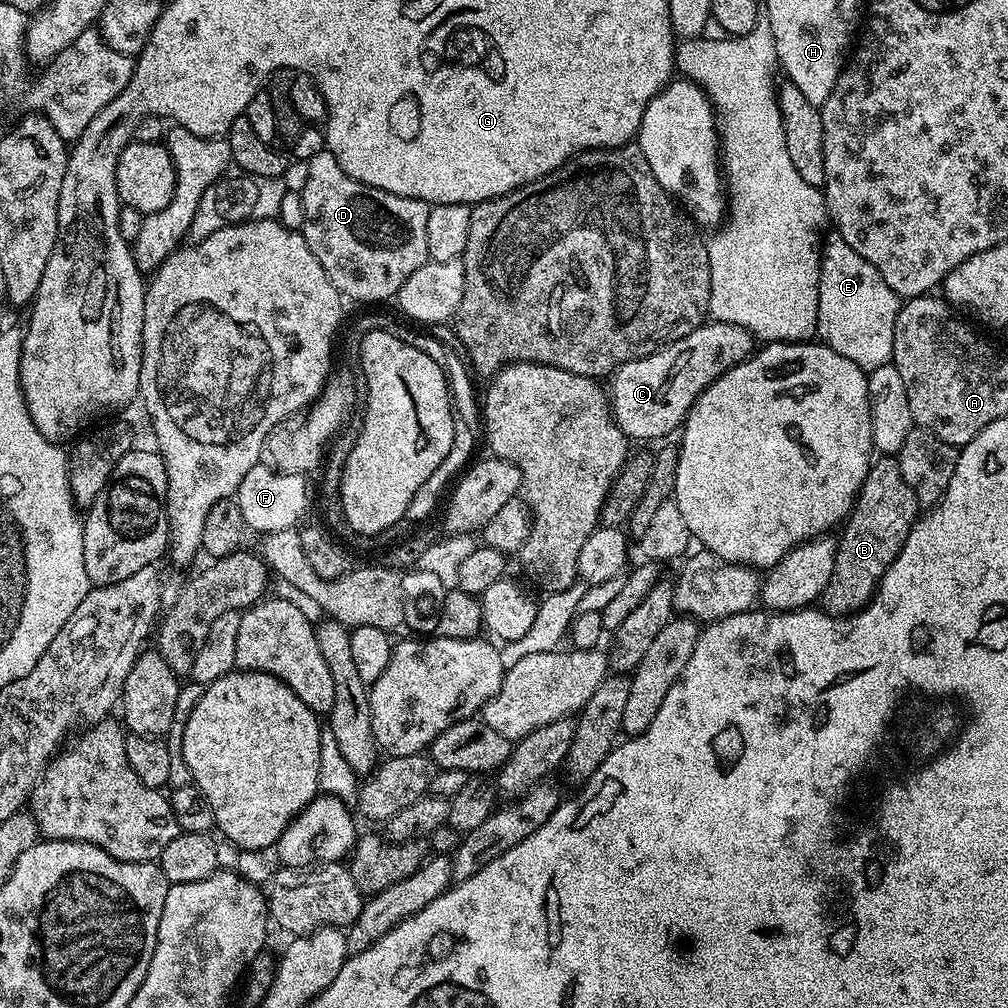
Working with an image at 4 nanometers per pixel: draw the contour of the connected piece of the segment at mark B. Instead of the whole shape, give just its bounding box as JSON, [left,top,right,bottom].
[822,455,921,616]

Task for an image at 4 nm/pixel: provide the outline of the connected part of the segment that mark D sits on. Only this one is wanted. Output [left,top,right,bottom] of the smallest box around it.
[299,150,430,301]

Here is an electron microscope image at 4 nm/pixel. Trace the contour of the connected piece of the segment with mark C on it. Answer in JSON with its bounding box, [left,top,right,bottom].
[606,322,754,442]

